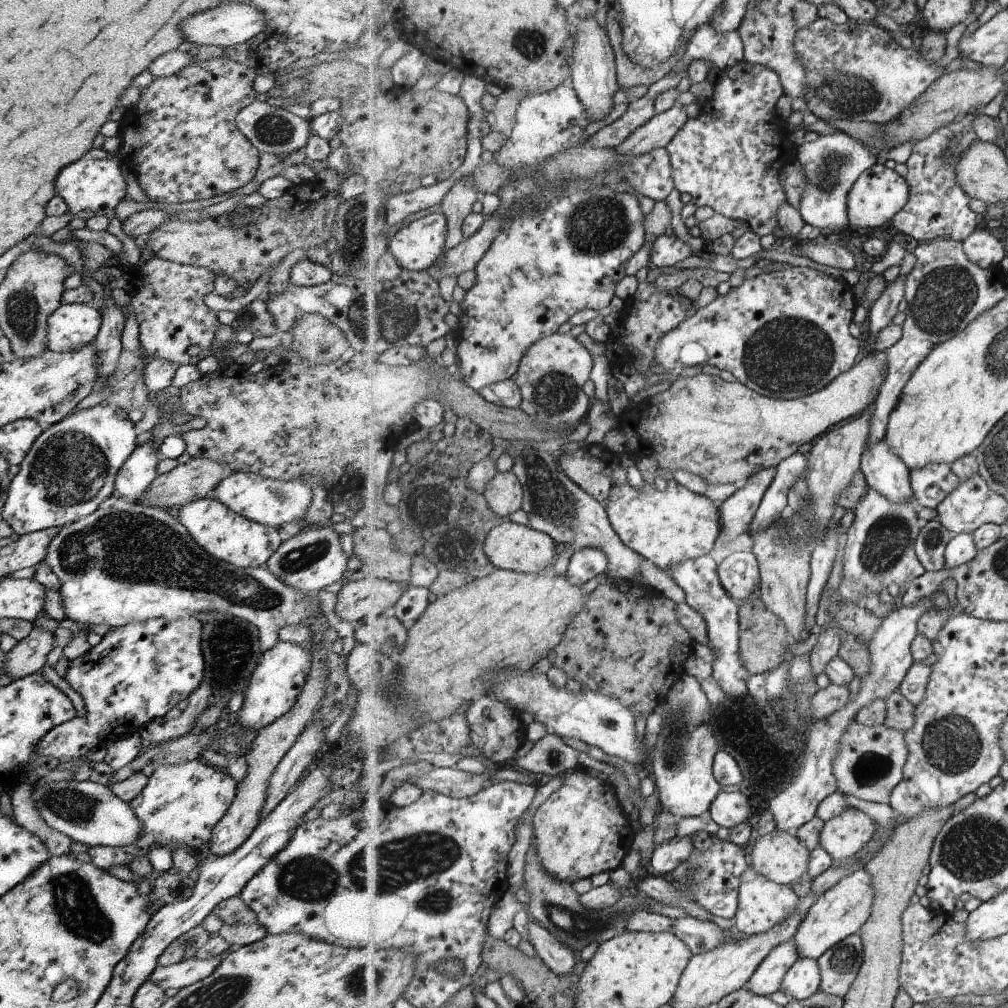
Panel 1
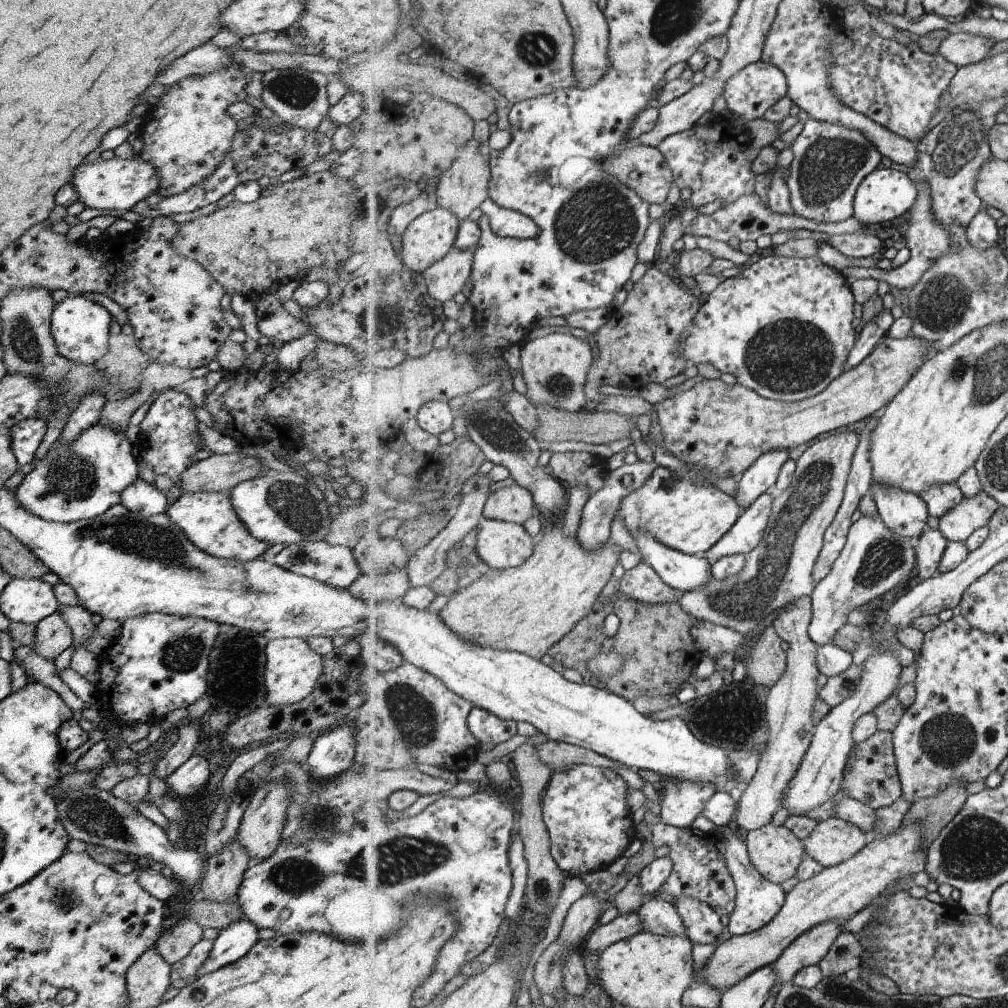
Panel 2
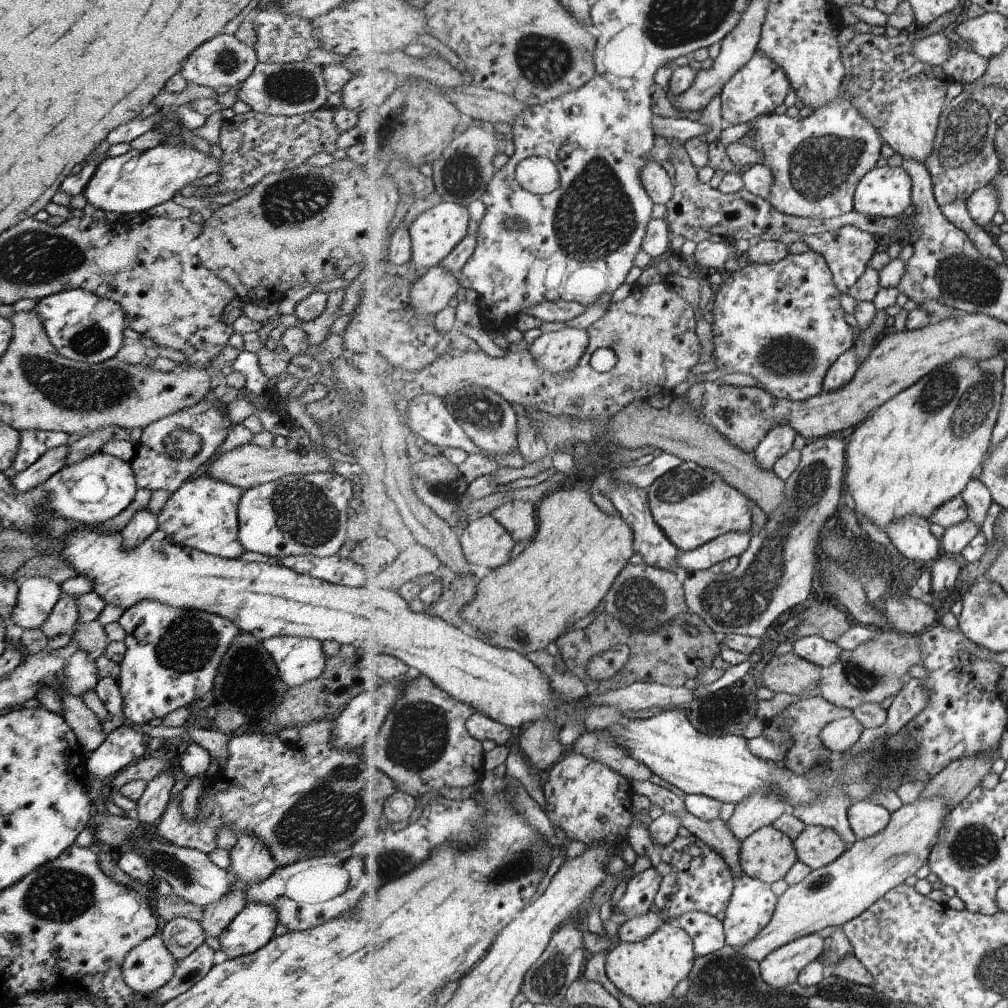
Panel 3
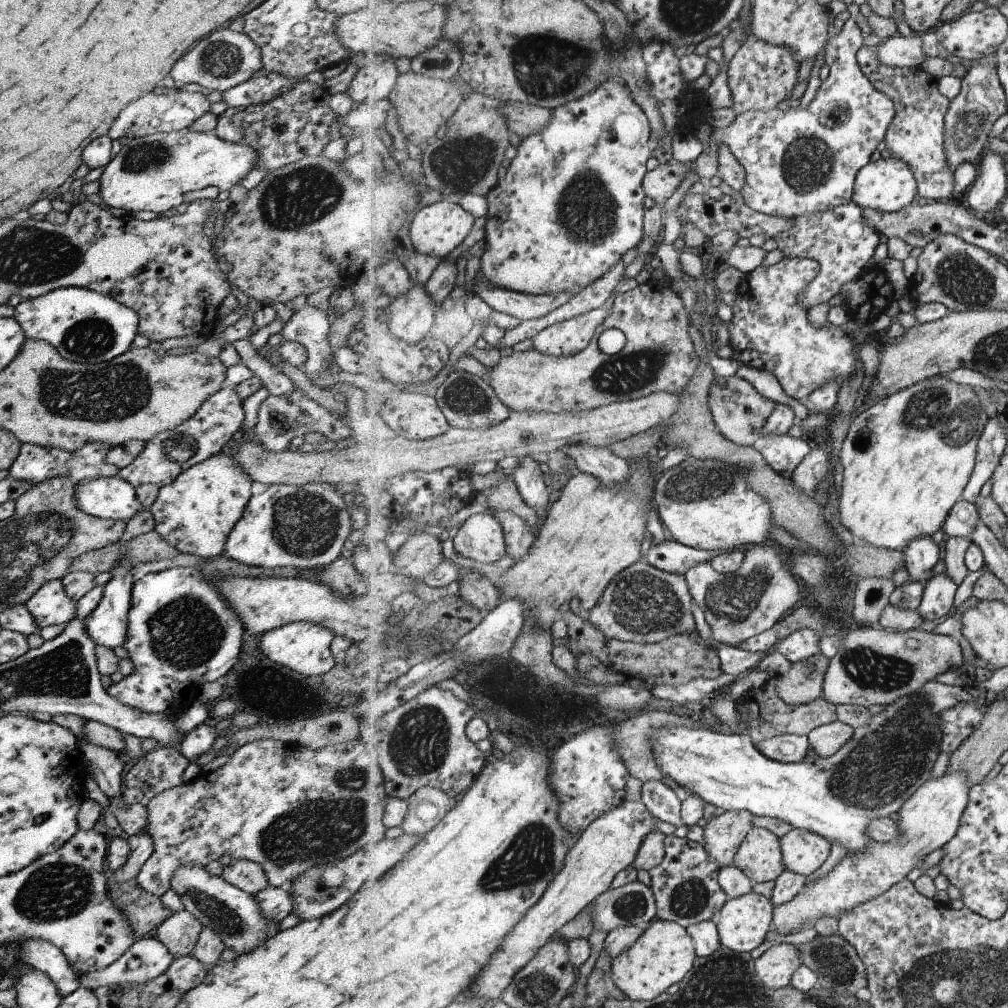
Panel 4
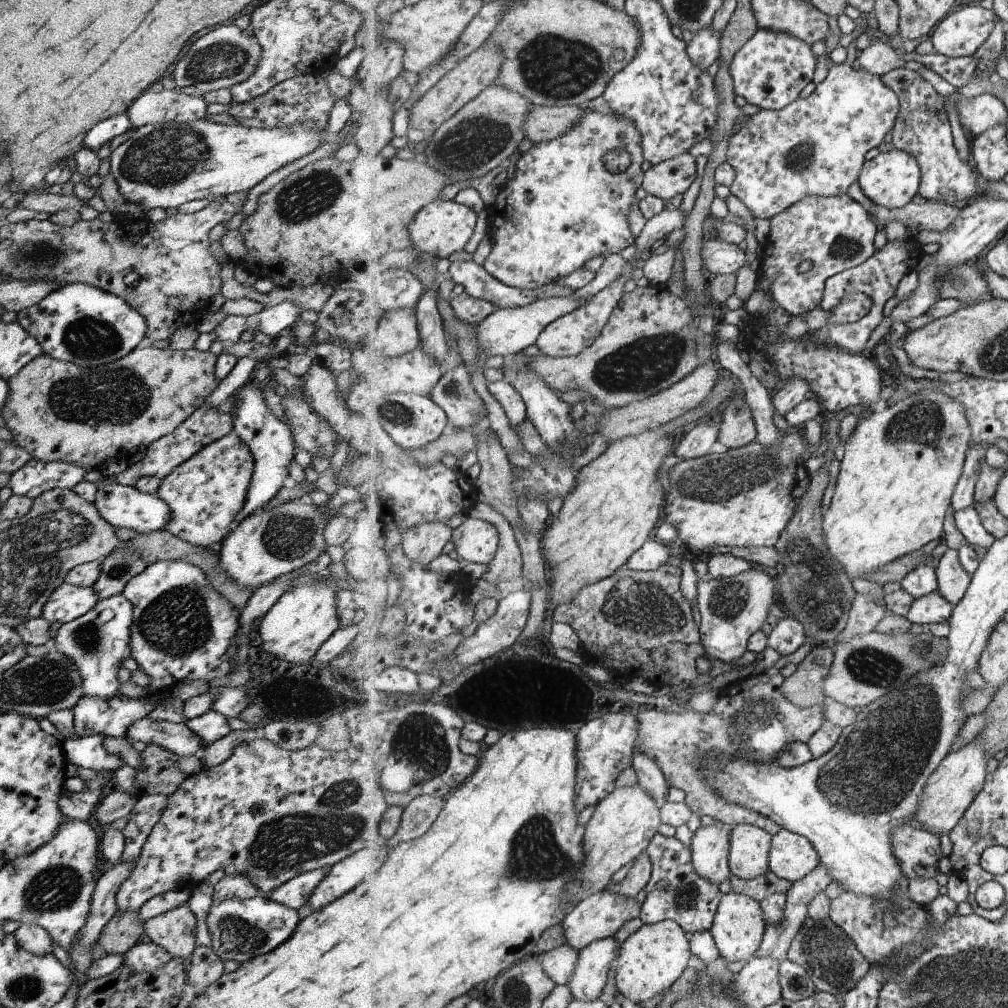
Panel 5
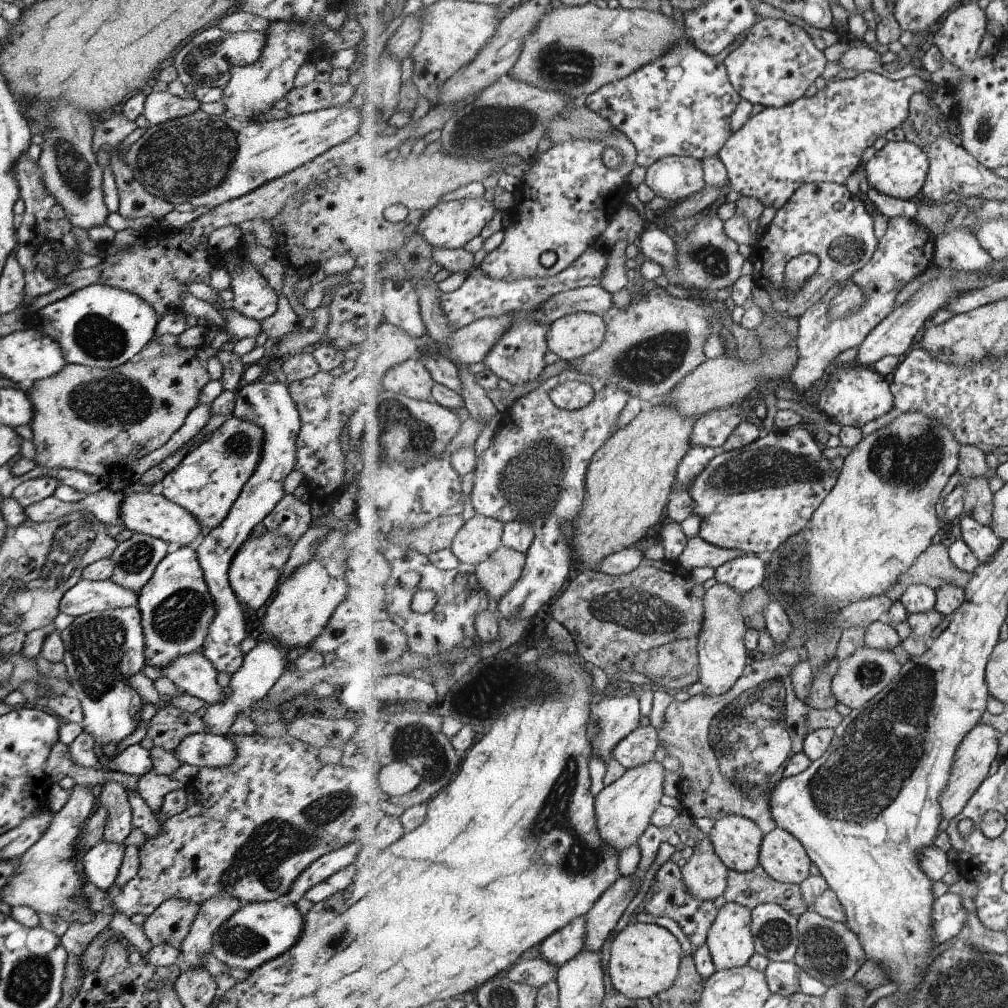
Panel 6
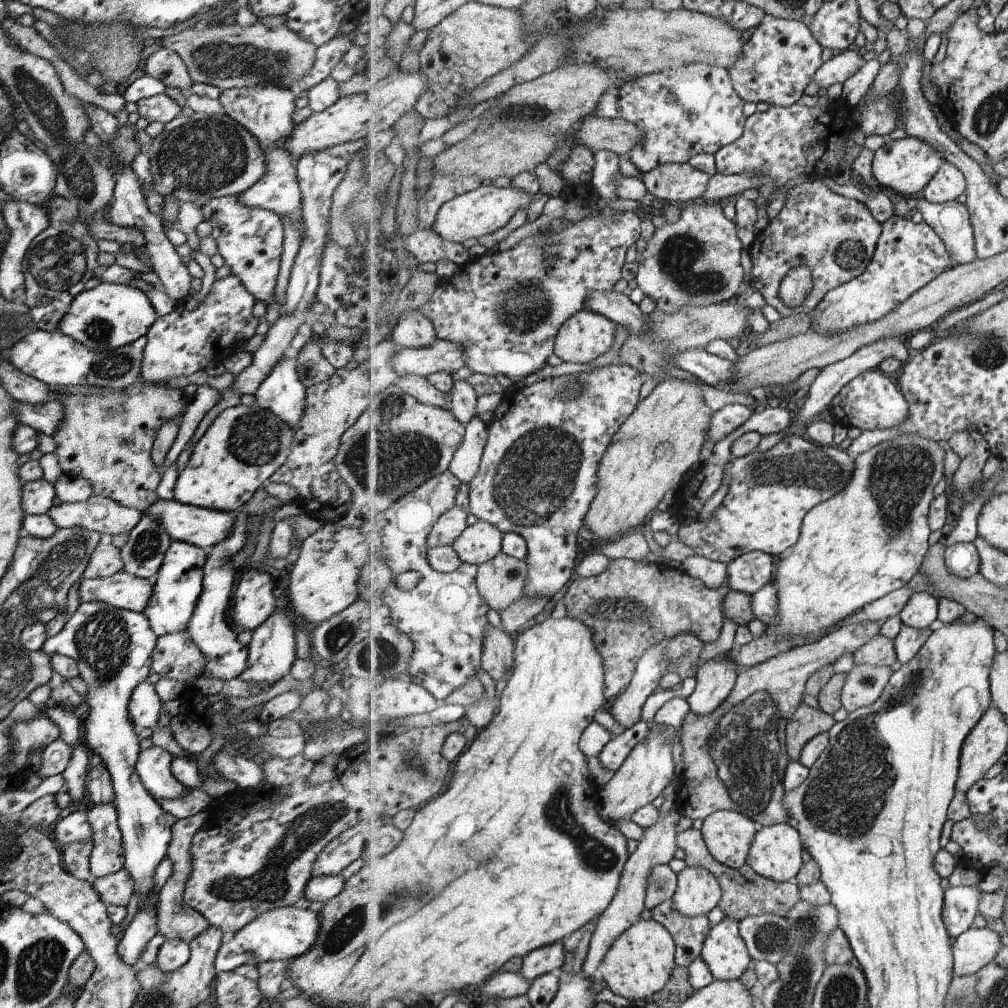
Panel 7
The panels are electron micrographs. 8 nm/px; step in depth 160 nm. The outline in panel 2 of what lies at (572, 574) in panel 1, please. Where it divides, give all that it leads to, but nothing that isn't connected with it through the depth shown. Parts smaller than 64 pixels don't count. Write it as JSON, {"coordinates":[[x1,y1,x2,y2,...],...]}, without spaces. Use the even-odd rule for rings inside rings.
{"coordinates":[[637,461,632,465,624,464,609,472,610,476,606,479,605,486,599,492,595,492,583,508,582,522,578,529,578,540,582,542,583,548,601,548,609,542,612,537,612,523,620,512,621,502,629,497,629,494,641,489,643,484,646,484,647,480,653,476,653,472,657,468,659,468,659,465,653,461,648,464,647,462]]}

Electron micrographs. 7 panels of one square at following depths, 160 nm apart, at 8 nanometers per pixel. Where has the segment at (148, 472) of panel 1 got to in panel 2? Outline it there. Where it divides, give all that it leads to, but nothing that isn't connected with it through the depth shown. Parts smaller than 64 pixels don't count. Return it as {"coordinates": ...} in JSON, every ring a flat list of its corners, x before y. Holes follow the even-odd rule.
{"coordinates":[[139,477,121,492,119,503,137,516,157,516,168,508,164,494,153,483,143,482]]}

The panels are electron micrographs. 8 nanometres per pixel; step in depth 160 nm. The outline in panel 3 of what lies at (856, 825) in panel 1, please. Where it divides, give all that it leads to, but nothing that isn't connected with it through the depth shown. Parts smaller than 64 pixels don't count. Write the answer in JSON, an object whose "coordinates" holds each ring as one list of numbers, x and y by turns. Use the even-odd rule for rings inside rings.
{"coordinates":[[807,825,794,841,799,862,812,870,838,860,848,850,847,842,835,830,821,825]]}

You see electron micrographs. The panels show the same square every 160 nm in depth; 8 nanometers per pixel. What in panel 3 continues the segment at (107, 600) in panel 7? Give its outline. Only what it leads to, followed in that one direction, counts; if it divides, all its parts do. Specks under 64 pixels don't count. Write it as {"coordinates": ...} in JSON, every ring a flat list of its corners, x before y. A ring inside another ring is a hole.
{"coordinates":[[33,576,18,582,17,600,8,619,23,629,41,628,61,596,61,588,46,577]]}

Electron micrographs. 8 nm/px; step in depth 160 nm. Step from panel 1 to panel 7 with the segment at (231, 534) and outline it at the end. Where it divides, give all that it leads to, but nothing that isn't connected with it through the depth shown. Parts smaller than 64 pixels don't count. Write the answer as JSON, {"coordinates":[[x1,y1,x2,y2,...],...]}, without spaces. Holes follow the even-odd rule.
{"coordinates":[[241,404,223,409,194,445,183,470,176,474,172,498,194,507,232,514,237,512,289,456,294,430,265,409]]}

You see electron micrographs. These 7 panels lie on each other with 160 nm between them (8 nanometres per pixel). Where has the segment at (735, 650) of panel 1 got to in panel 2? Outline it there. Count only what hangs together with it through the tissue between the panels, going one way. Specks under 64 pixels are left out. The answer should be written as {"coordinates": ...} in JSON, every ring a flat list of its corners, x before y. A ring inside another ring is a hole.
{"coordinates":[[636,528,635,544,641,552,641,557,666,582,684,594,689,590,697,590,705,584,710,584,712,564,700,555,687,555,661,544,653,534]]}

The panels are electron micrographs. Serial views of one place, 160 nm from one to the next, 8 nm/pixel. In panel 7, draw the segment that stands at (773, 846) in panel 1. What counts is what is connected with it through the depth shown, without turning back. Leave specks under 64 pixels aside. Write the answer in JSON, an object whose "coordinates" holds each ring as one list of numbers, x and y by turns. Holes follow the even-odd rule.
{"coordinates":[[723,809,708,816,702,835,711,854,731,868,743,868,759,832,759,824,743,813]]}

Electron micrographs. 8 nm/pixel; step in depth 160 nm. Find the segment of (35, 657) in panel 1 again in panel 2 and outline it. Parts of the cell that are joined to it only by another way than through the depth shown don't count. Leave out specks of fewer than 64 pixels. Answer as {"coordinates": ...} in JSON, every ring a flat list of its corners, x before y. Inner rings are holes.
{"coordinates":[[59,610,43,618,35,625,33,651,37,656,53,661,65,648,71,645,71,630,61,618]]}

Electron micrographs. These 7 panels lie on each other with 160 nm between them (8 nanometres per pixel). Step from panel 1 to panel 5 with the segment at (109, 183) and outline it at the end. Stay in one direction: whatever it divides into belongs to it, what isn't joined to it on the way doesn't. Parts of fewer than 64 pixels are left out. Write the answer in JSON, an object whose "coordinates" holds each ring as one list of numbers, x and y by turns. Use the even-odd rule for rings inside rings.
{"coordinates":[[205,118,181,124,151,124,134,129,109,155,109,173,118,184,124,200,141,204,143,210,161,208,173,212,181,204,193,200,222,199,228,193,249,191,268,174,311,152,323,141,325,130,316,131,310,125,289,124,275,128,245,128,241,124,220,126]]}

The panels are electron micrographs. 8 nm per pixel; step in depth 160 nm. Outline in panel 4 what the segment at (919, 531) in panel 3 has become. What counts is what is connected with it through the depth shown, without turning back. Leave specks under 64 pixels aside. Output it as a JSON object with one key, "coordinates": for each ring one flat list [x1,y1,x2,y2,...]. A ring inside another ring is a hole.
{"coordinates":[[932,536,915,538,903,551,909,577,913,582,928,583,931,577,931,570,939,562,941,544,937,544]]}

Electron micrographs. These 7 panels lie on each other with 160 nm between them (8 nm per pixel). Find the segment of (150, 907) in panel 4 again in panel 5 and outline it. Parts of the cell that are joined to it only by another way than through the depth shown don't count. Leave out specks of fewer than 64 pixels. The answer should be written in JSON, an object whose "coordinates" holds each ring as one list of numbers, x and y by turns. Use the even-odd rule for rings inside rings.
{"coordinates":[[137,910,116,911,101,930,95,946,103,955,123,955,139,942,141,934,143,934,143,922,139,922]]}

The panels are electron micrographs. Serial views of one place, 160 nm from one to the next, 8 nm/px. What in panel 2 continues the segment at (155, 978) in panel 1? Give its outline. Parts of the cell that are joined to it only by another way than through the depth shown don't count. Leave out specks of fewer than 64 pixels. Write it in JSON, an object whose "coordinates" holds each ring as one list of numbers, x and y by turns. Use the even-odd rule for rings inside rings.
{"coordinates":[[244,917,219,929,217,938,211,942,211,952,203,966,199,966,195,972,196,978,236,962,247,950,251,950,251,946,257,942,257,928]]}

